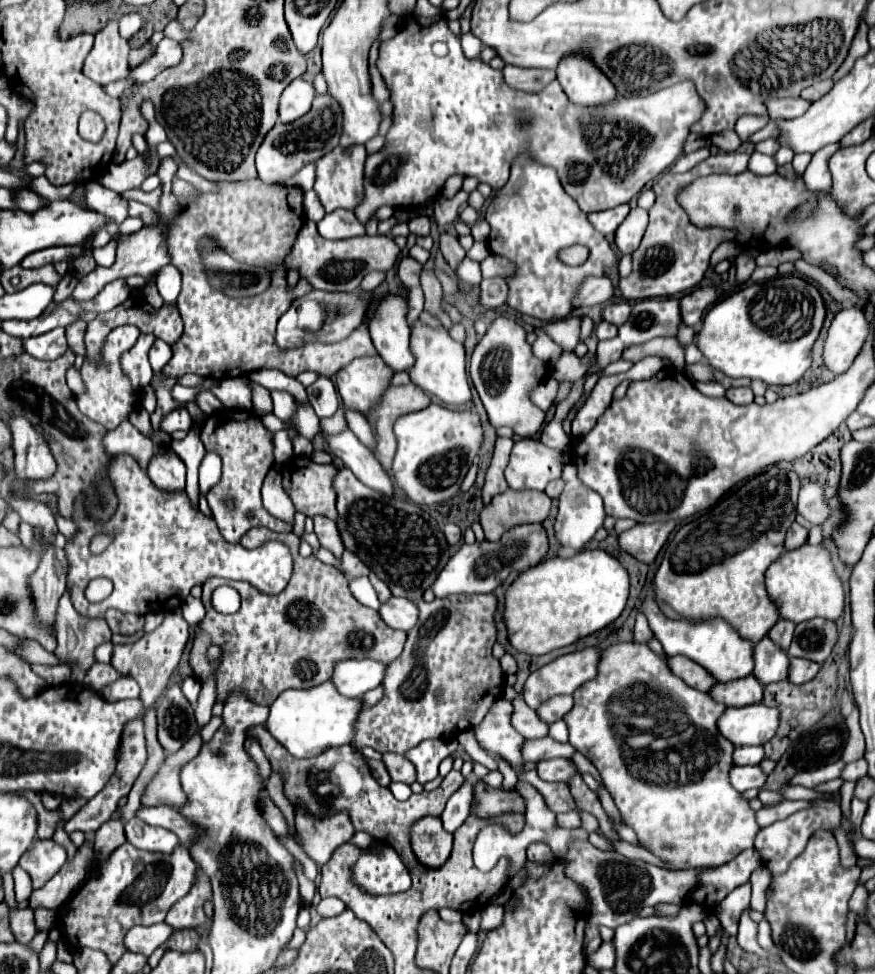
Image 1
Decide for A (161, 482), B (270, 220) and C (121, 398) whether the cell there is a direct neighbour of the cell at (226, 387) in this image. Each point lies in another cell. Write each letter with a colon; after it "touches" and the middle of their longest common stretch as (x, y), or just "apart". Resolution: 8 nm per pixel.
A: apart
B: touches (234, 377)
C: apart

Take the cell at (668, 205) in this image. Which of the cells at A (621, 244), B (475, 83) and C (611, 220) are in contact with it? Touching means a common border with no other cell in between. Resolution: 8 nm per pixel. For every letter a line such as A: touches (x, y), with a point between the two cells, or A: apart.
A: touches (643, 235)
B: touches (659, 175)
C: apart

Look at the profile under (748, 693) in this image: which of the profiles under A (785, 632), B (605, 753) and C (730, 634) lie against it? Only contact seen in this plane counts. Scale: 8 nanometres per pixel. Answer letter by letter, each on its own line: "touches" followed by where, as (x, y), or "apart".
A: apart
B: touches (717, 700)
C: touches (735, 679)

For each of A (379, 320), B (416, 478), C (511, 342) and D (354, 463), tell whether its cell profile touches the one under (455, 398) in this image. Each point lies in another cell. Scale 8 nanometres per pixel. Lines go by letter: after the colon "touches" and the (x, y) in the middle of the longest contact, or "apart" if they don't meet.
A: touches (410, 349)
B: touches (448, 406)
C: touches (467, 373)
D: apart

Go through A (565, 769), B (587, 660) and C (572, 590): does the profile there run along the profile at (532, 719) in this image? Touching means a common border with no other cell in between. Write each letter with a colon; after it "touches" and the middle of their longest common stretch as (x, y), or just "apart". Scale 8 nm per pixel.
A: apart
B: touches (526, 704)
C: apart

